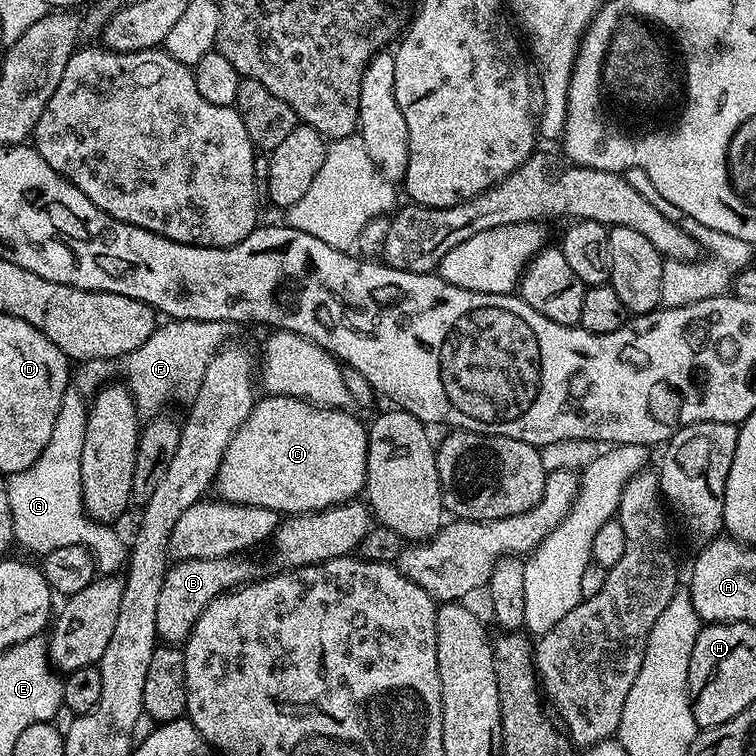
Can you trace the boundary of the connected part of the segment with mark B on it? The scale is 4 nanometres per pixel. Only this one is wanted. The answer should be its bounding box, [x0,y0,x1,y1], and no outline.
[152,510,358,650]

